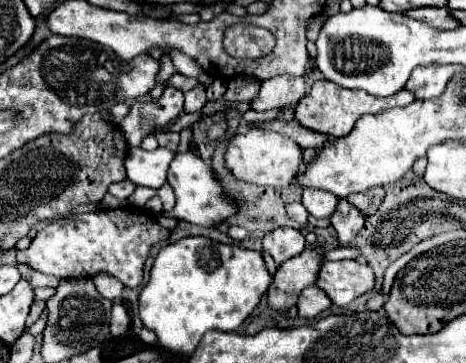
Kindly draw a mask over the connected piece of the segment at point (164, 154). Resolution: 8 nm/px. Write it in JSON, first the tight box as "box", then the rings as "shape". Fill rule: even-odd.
{"box":[126,147,176,189],"shape":[[[132,147],[126,157],[128,179],[136,185],[160,189],[166,183],[168,165],[172,163],[172,157],[176,157],[176,153],[166,147],[158,147],[154,151]]]}

